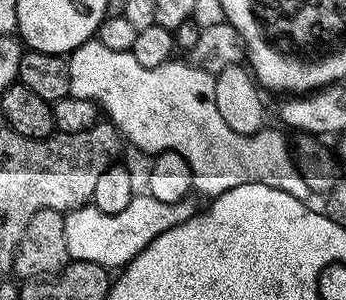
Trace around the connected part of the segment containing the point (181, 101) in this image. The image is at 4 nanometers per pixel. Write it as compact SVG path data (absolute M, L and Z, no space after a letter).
M95 39L82 43L73 49L68 57L70 67L70 94L78 99L93 101L101 110L104 109L109 118L118 126L121 138L128 141L136 149L147 155L174 151L190 163L192 184L195 192L205 193L208 199L220 197L234 187L242 187L246 183L262 183L266 187L274 187L278 191L286 191L286 195L294 195L299 201L307 202L310 194L299 168L292 161L290 141L276 129L265 127L258 133L248 137L238 135L238 131L230 131L230 126L218 115L218 103L214 103L213 74L202 71L197 65L187 60L173 59L162 67L142 67L132 52L110 51Z

